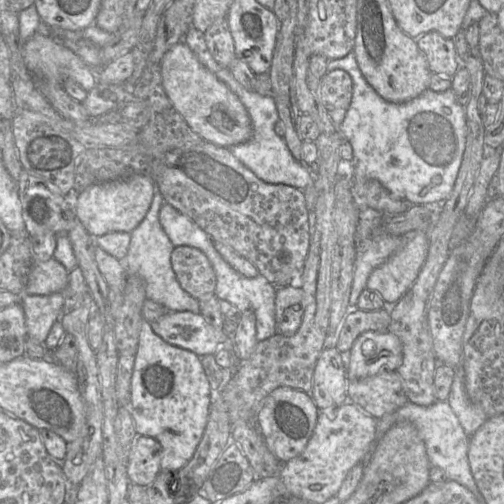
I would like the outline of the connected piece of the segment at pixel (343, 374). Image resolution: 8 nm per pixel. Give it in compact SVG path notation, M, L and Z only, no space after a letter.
M336 347L322 350L313 374L311 397L319 410L338 407L348 399L346 356Z

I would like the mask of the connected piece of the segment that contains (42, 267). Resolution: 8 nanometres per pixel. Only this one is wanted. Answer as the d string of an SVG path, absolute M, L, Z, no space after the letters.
M54 259L34 261L28 274L24 293L29 295L49 295L62 292L68 282L68 271Z

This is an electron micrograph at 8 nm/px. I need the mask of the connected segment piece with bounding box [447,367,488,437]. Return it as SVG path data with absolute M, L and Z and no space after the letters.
M461 367L455 368L455 376L447 402L468 437L471 437L488 419L485 412L468 398Z

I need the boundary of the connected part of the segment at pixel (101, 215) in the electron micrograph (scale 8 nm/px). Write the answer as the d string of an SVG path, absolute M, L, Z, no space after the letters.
M134 174L110 182L94 184L75 194L72 203L78 220L91 236L111 232L131 232L146 216L153 200L155 183L150 176Z

